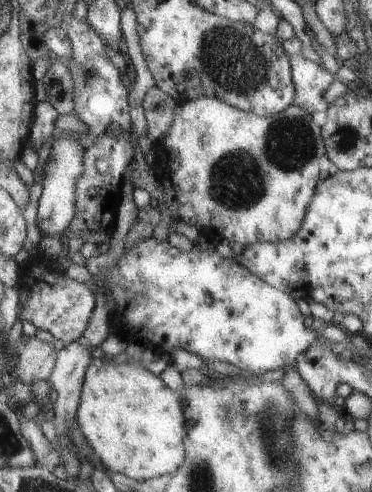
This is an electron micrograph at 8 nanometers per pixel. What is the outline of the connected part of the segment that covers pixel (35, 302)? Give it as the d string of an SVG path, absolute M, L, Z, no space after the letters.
M36 247L36 252L26 260L17 263L18 276L16 287L28 290L28 298L20 309L20 321L33 322L38 329L48 331L65 345L79 341L88 328L91 316L96 311L96 294L88 283L79 283L68 277L65 270L59 271L51 267L53 260L47 258Z

